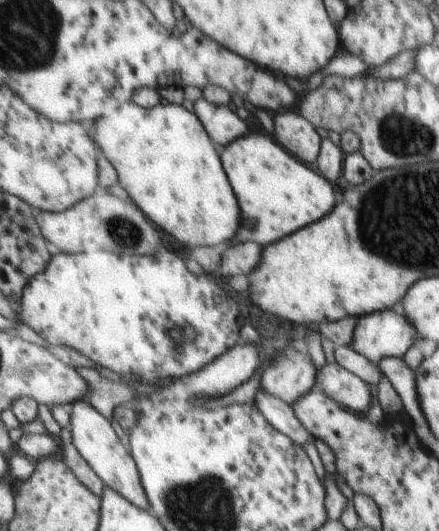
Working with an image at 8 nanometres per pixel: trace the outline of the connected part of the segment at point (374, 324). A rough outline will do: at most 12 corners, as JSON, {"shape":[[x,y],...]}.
{"shape":[[393,306],[358,317],[349,346],[368,362],[417,337]]}

